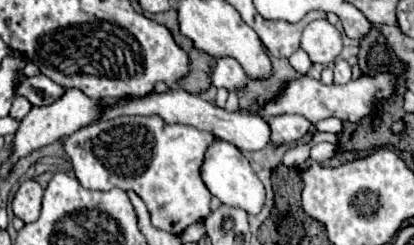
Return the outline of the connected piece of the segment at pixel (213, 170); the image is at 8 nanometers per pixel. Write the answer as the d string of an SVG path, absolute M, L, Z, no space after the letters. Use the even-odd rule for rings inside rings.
M218 140L216 144L212 144L206 152L204 158L204 166L202 166L202 180L208 186L208 190L220 198L224 204L246 210L248 214L260 214L264 200L266 200L266 190L262 186L262 182L258 180L258 176L254 174L252 166L248 164L248 160L242 156L242 152L224 140Z

